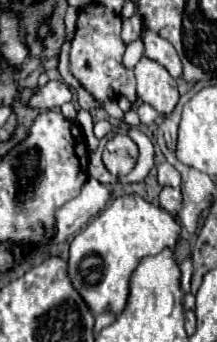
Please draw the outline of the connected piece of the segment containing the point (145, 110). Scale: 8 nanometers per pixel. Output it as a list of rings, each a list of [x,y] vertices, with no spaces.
[[[142,103],[142,105],[138,107],[138,115],[140,115],[140,121],[148,125],[148,123],[154,123],[154,119],[156,119],[158,111],[156,111],[152,105],[148,105],[148,103]]]

